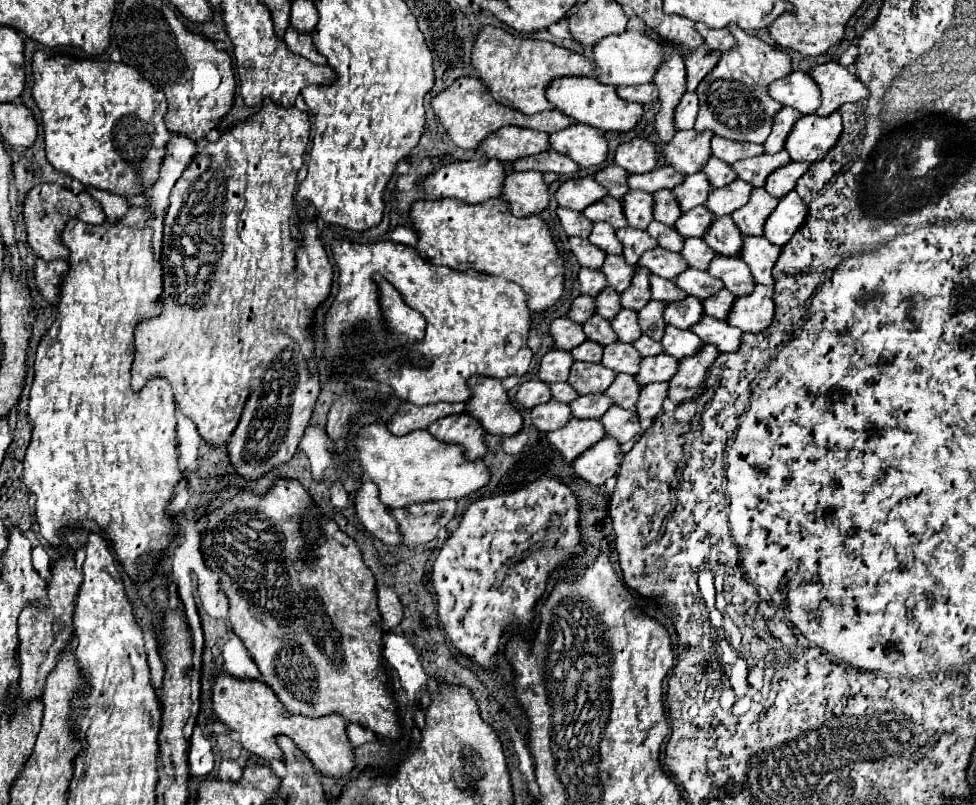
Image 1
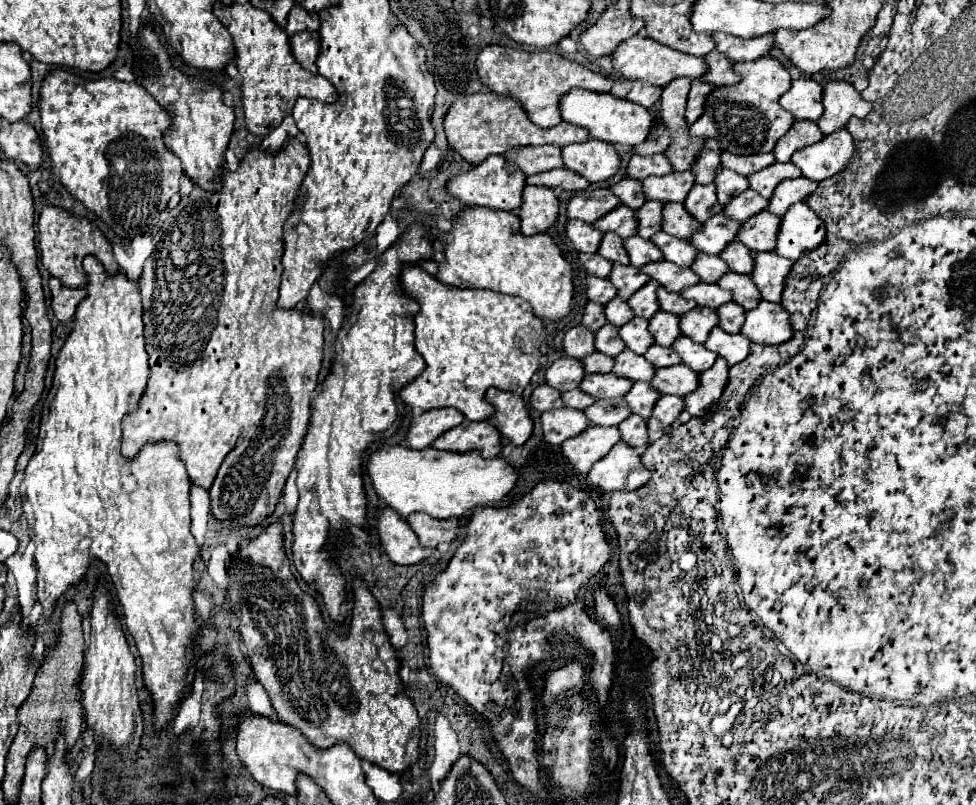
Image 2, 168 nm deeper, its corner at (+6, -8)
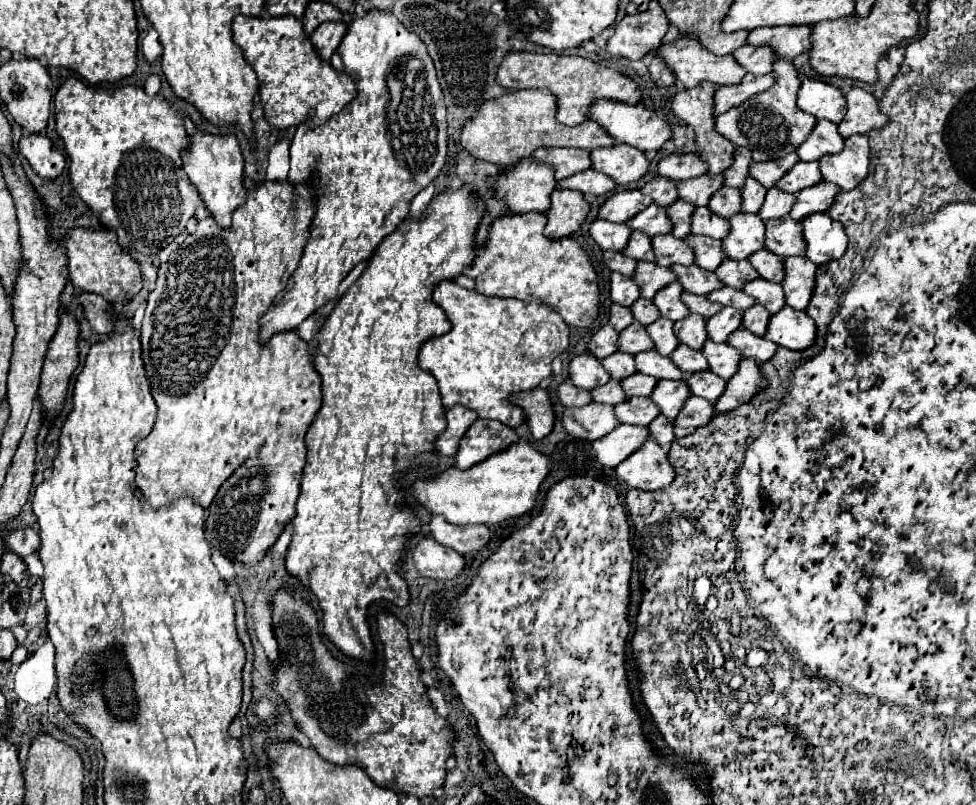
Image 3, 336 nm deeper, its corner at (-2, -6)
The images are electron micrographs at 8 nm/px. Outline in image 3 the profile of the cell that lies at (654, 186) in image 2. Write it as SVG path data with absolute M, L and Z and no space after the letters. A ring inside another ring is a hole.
M704 174L702 178L690 178L688 182L678 182L678 186L680 186L682 200L686 200L694 206L708 206L712 194L724 186L724 178L714 176L714 174L712 176Z

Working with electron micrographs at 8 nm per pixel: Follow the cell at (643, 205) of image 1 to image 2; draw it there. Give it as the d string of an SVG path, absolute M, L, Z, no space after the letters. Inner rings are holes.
M648 200L644 204L644 208L638 208L634 212L636 216L636 222L638 222L638 234L640 238L650 238L654 232L660 230L660 216L662 216L662 206L660 202L656 200Z

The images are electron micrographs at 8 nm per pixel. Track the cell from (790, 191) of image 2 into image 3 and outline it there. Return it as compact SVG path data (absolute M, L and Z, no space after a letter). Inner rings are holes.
M820 182L820 186L812 186L812 190L800 190L800 194L796 194L796 206L792 208L790 218L800 222L810 214L826 212L834 204L838 194L840 188L830 182Z

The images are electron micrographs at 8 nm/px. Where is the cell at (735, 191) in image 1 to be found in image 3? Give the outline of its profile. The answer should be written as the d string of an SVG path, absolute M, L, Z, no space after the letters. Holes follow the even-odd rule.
M770 188L768 194L766 194L766 200L764 200L764 206L760 210L760 218L762 220L772 220L772 218L784 218L790 214L792 206L796 202L796 196L794 194L788 194L780 188Z

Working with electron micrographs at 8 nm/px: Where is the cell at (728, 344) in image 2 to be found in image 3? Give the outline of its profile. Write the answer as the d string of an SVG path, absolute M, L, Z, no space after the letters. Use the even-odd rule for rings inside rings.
M746 328L736 330L736 334L732 334L732 342L728 342L728 344L738 348L744 354L744 358L756 358L758 362L768 362L778 350L778 346L774 342L754 336Z

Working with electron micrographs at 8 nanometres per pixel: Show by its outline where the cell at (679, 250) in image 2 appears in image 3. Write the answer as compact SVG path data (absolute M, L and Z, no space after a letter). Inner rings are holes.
M688 236L686 238L688 246L694 248L694 254L696 254L696 264L704 270L710 270L714 272L724 260L726 260L726 254L722 250L722 242L720 240L714 240L714 238L708 238L708 236Z

